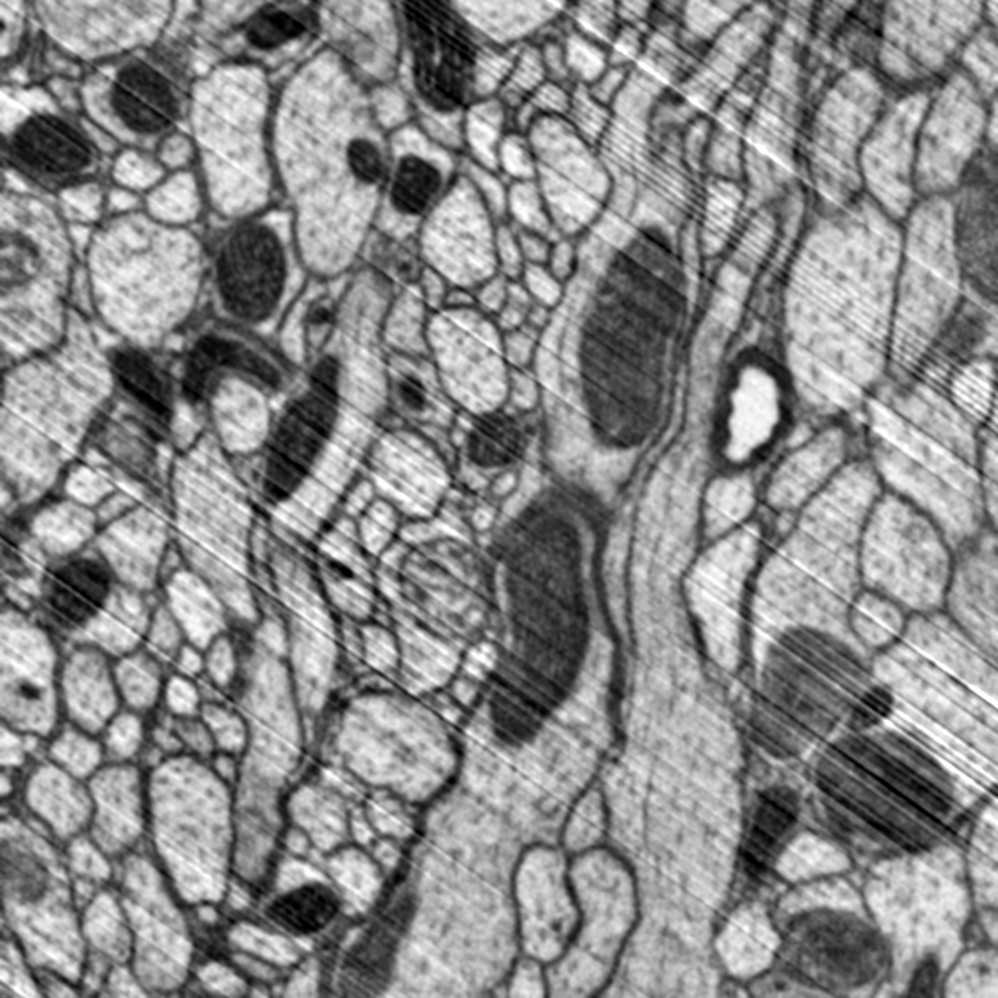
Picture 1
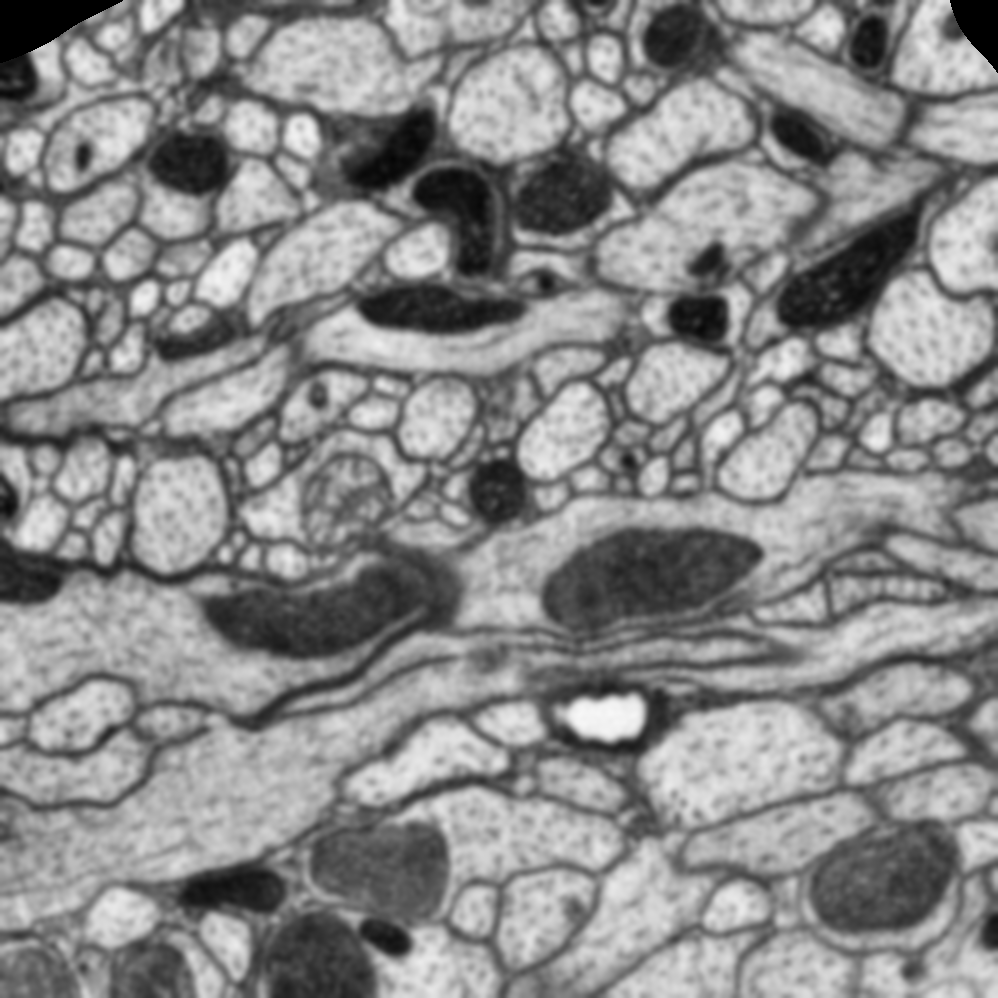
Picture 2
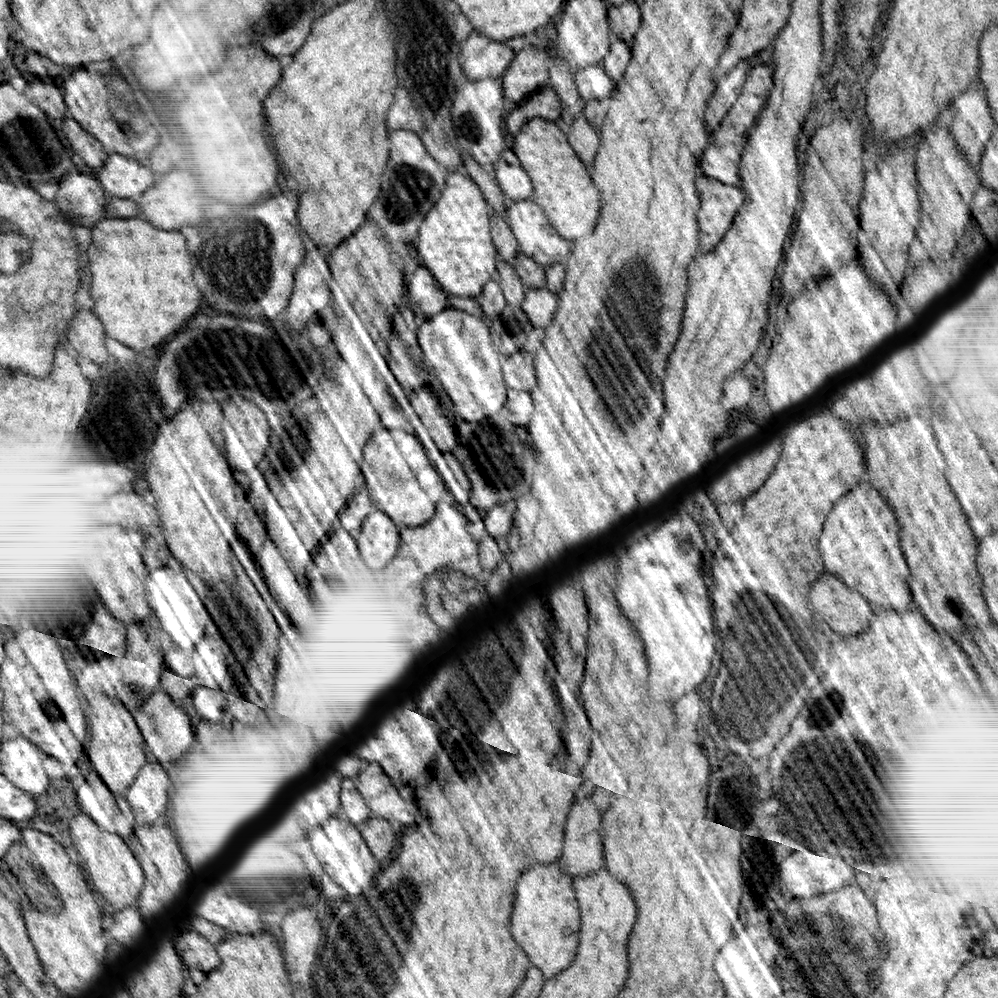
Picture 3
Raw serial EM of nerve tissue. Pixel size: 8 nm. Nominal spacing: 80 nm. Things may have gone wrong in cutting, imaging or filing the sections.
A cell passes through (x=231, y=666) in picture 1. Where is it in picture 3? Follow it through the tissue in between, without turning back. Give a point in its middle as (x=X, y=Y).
(x=209, y=657)

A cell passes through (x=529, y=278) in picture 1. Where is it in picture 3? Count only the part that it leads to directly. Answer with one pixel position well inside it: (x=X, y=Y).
(x=541, y=304)

